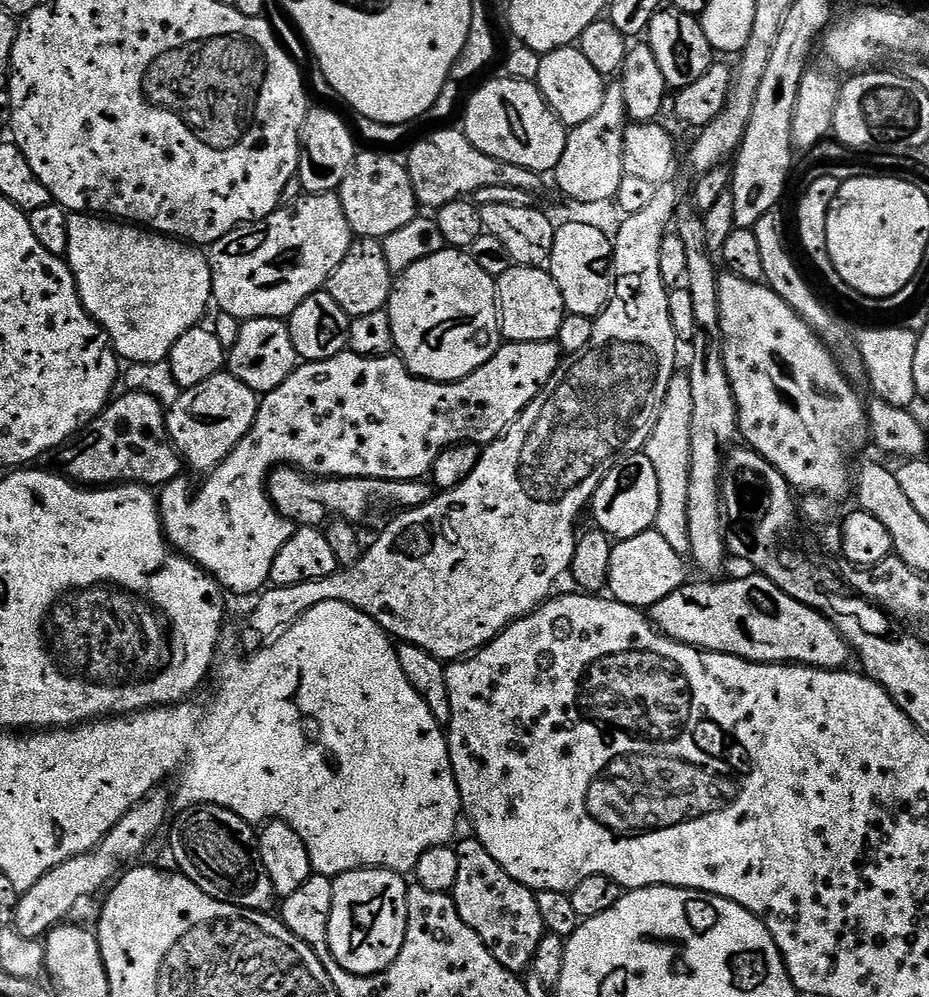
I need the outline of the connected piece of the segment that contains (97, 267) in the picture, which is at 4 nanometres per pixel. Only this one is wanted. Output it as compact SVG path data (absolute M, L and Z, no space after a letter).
M72 214L68 217L66 263L76 279L80 301L85 310L103 326L104 333L116 349L117 357L135 364L167 361L174 342L186 330L197 327L203 321L200 319L208 304L210 308L213 303L212 266L209 257L205 253L203 256L199 247L183 239L173 238L159 231L148 231L152 230L145 230L128 222L109 222L96 214Z

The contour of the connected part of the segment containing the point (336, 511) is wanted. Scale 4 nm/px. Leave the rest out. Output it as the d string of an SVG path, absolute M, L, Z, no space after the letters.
M296 466L273 468L268 474L267 486L268 497L274 507L285 518L300 526L320 526L329 518L339 518L349 524L359 525L360 520L366 519L368 512L374 511L375 508L421 508L423 504L432 501L434 495L433 485L427 479L375 480L345 476L317 478Z

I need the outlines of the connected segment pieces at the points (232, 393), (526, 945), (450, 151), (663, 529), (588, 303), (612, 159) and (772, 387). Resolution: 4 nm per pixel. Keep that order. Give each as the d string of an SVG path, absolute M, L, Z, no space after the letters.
M221 370L193 388L185 388L167 409L168 436L183 463L199 474L207 474L217 468L234 446L250 430L256 417L257 393L238 382L232 373Z
M469 838L461 844L457 843L455 849L458 854L458 879L454 881L450 895L456 903L462 922L466 922L466 926L470 926L470 930L474 930L478 938L482 938L486 950L490 950L490 954L494 954L494 958L498 958L498 962L502 962L506 970L517 974L528 972L533 967L538 944L542 942L546 933L542 914L538 914L536 893L522 882L510 878L510 874L506 874L506 870L502 870L502 866L498 866L498 862L490 858L490 850L486 850L486 846L482 846L479 840Z
M463 131L436 132L425 140L420 140L408 152L406 167L412 185L416 191L416 199L421 205L432 203L432 206L445 204L450 200L472 194L479 184L508 185L511 188L532 190L538 180L537 173L519 168L513 164L502 164L499 160L491 160L464 137Z
M677 372L667 387L666 401L659 412L658 422L642 449L644 456L653 463L654 474L658 479L659 508L654 528L683 558L690 554L688 500L689 470L692 469L690 426L693 424L693 412L693 391L688 375Z
M572 220L569 224L560 224L554 234L552 256L547 262L558 290L562 290L562 302L565 313L574 316L600 315L612 296L614 277L612 274L612 240L600 228L592 224L583 224Z
M612 82L605 87L604 90L604 101L602 106L598 109L598 114L594 114L590 117L587 122L582 122L577 128L571 129L568 134L568 141L566 142L566 148L562 150L562 156L558 162L554 173L554 179L556 179L556 184L560 187L560 192L564 196L569 196L576 204L604 204L609 200L609 202L615 201L618 190L622 184L622 178L625 176L624 171L624 129L629 123L628 110L626 106L626 99L623 97L623 86L620 82Z
M731 274L721 275L718 282L718 310L720 311L720 339L724 349L724 365L734 394L736 426L742 440L744 436L745 442L743 443L764 458L766 462L774 465L782 473L790 488L797 493L815 494L824 497L829 502L842 499L847 492L849 495L854 488L854 472L853 469L848 469L848 443L853 440L854 443L860 444L866 440L868 414L865 401L860 401L860 396L856 393L857 385L849 380L846 373L841 370L836 355L828 349L827 344L820 339L820 335L789 304L782 302L782 298L778 298L778 294L774 294L772 288L763 282L743 280Z

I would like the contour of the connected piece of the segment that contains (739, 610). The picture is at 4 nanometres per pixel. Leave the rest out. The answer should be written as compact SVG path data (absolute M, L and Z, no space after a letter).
M761 574L751 575L740 576L737 580L724 580L721 584L687 582L653 605L650 608L650 619L660 635L691 648L698 648L702 652L721 652L748 660L752 664L805 664L811 668L837 670L849 667L848 659L853 659L854 656L852 649L817 608L795 600L767 577Z

